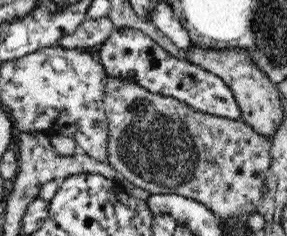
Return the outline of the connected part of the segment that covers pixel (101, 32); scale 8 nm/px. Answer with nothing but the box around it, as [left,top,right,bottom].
[57,16,114,50]

